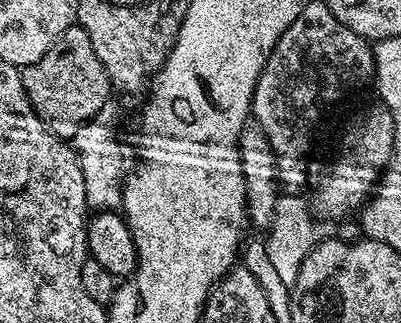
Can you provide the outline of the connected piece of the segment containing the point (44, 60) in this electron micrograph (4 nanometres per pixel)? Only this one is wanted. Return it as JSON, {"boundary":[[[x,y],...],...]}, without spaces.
{"boundary":[[[76,24],[69,26],[35,64],[24,66],[20,71],[34,112],[57,138],[74,139],[79,128],[95,119],[98,112],[108,105],[109,94],[113,92],[111,80],[86,30]]]}

